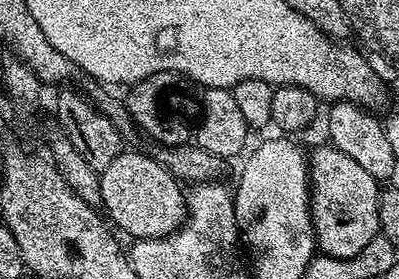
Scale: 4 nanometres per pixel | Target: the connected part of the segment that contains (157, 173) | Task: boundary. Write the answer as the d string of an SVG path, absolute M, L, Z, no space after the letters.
M122 152L100 174L100 201L103 209L108 209L107 217L111 225L117 231L125 230L129 234L129 239L139 240L141 238L164 238L172 234L182 225L186 217L186 194L182 189L181 183L165 166L160 166L151 156L151 153L128 154Z

